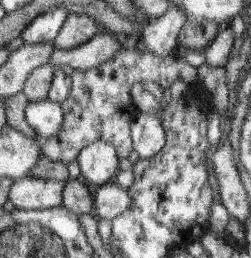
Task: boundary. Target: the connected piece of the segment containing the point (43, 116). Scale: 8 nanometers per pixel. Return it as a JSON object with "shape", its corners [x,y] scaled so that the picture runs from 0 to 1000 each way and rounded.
{"shape":[[[175,380],[116,395],[100,422],[100,453],[112,484],[163,539],[199,535],[231,512],[255,465],[255,430],[247,403]]]}

